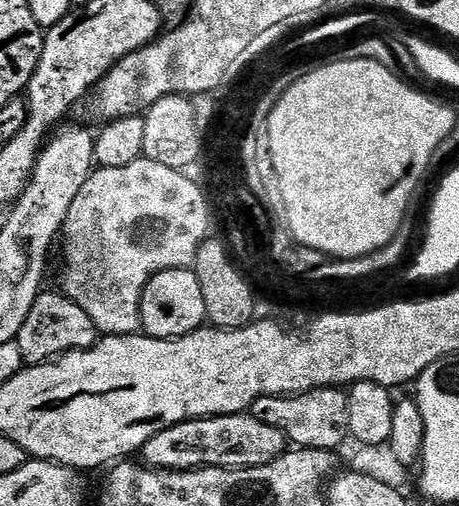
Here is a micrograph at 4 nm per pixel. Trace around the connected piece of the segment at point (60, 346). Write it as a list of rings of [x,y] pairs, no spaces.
[[[64,292],[39,294],[36,304],[32,304],[32,312],[28,312],[28,320],[24,320],[24,328],[20,328],[17,342],[24,356],[26,366],[40,366],[43,362],[53,362],[62,355],[73,350],[90,350],[100,340],[100,332],[96,324],[92,324],[92,316],[80,308]]]

